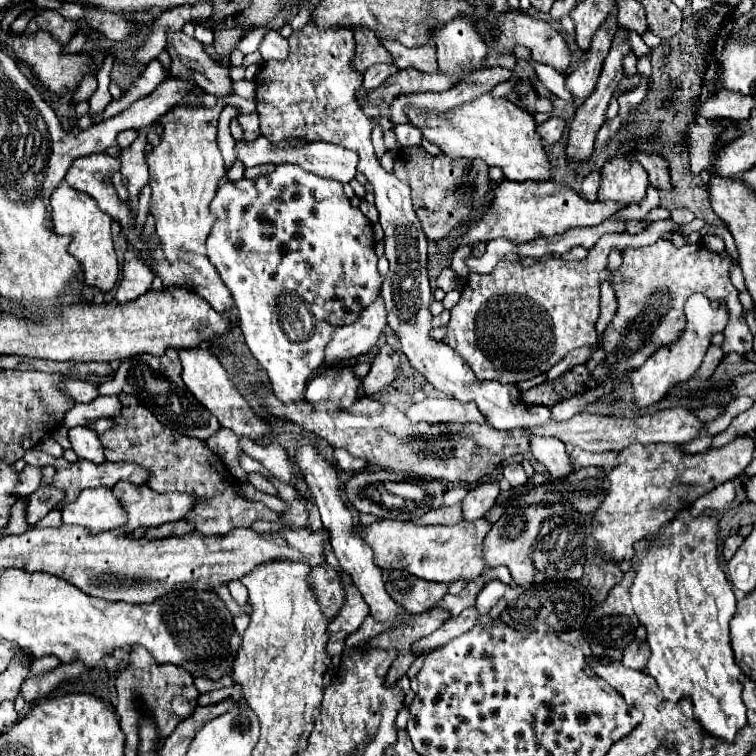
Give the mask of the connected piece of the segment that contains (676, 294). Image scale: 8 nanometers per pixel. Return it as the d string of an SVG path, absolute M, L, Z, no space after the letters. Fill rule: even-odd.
M659 238L651 246L625 248L623 264L609 274L609 282L617 296L617 312L601 340L601 346L607 352L607 364L623 366L623 370L617 368L617 372L631 372L641 368L655 350L675 342L687 326L683 304L695 292L705 294L709 300L723 302L729 310L729 322L723 330L725 340L721 344L723 354L747 354L753 346L753 334L743 318L743 306L737 298L739 292L729 280L729 268L731 256L727 252L715 254L707 250L703 242L677 248L669 240ZM615 276L621 276L621 282L613 282Z

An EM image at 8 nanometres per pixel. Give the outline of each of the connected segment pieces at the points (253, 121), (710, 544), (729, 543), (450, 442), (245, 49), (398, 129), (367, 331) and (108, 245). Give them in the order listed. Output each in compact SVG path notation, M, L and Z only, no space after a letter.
M251 112L251 114L239 114L237 116L243 132L245 132L245 140L255 140L261 136L259 132L259 114Z
M691 506L681 508L675 518L659 532L659 536L651 540L629 590L635 614L647 630L647 644L651 650L647 672L655 678L659 694L671 702L691 698L695 706L695 718L701 728L707 734L729 742L741 728L747 726L747 716L745 704L741 700L741 668L735 664L729 642L729 622L737 610L737 598L717 560L717 534L719 520L715 516L705 512L693 516Z
M739 534L729 536L729 538L725 540L725 544L723 544L723 558L725 558L725 560L731 560L733 554L739 550L741 544L743 544L743 538L741 538Z
M263 394L259 400L269 414L293 420L307 432L327 440L333 448L343 448L351 456L363 458L367 464L379 466L389 472L415 472L423 478L445 480L453 484L475 484L491 470L495 470L503 458L523 454L529 450L529 438L523 430L501 432L489 424L427 424L409 422L403 412L387 402L373 398L361 398L345 410L337 410L333 416L323 406L315 408L309 402L291 402L289 406L279 402L273 394Z
M254 29L249 34L247 34L241 42L237 45L237 49L241 50L243 54L251 54L259 49L261 40L266 35L264 29Z
M405 122L405 124L397 124L395 126L395 134L397 134L397 144L399 148L405 146L419 146L421 144L421 130L417 130L417 126Z
M377 298L371 306L367 306L361 318L349 326L341 326L335 330L329 346L325 348L323 366L333 366L341 362L349 362L357 356L367 354L383 334L385 322L385 306L383 300Z
M65 180L53 190L51 194L51 218L53 218L53 230L57 234L71 234L71 246L69 254L81 262L85 284L87 286L97 286L101 292L109 292L119 278L119 266L117 266L117 256L113 250L113 240L111 240L111 222L113 218L105 214L89 194L71 188Z

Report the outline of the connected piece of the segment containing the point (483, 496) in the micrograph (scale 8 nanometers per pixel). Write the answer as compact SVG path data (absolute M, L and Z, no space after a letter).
M499 482L479 484L477 488L469 490L469 494L463 500L463 520L473 522L483 518L485 512L495 506L497 496L499 496Z

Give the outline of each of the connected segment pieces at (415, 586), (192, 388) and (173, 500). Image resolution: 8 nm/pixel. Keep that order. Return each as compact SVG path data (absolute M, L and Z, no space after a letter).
M391 570L385 584L387 594L409 614L423 614L437 606L445 596L447 584L427 582L417 576L411 576L405 570Z
M195 346L191 350L177 350L183 372L181 378L187 386L187 390L219 420L221 426L233 430L235 434L245 434L249 438L261 438L263 434L269 432L269 426L265 420L261 420L245 402L245 398L241 396L241 392L237 390L237 386L233 384L233 378L223 370L223 366L219 364L219 360L211 354L211 350L205 346Z
M117 482L117 486L113 486L113 494L127 512L127 522L121 526L125 534L131 534L139 526L161 526L181 520L193 504L189 494L157 494L145 484L137 486L129 482Z

